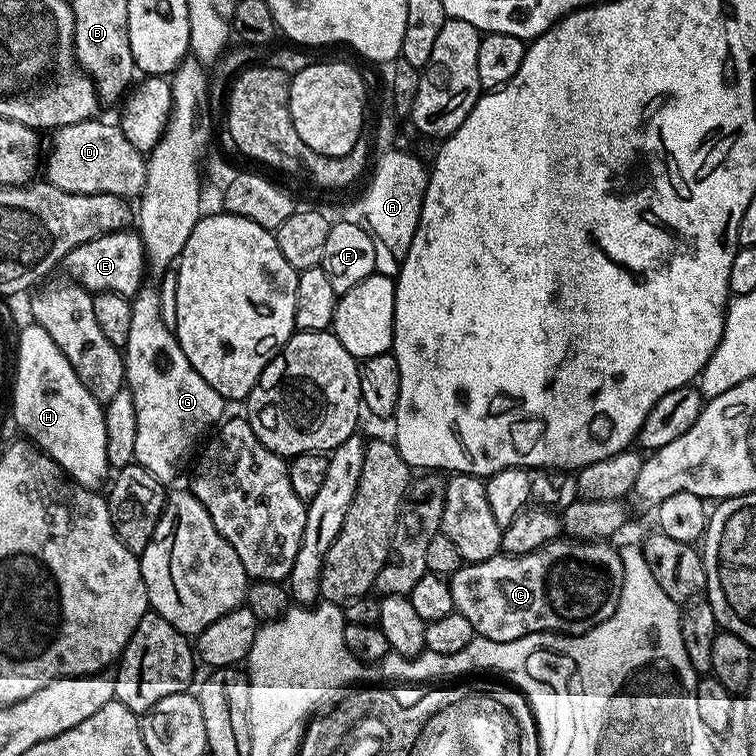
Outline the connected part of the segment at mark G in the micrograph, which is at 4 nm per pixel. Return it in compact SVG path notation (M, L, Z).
M145 286L131 301L130 338L126 338L122 355L126 391L134 398L134 414L138 418L135 463L150 470L161 482L169 482L183 470L184 463L186 468L201 441L225 419L226 401L182 354L175 331L162 318L159 287Z

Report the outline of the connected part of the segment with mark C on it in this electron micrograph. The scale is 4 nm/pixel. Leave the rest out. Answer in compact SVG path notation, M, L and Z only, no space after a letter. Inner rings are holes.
M561 538L549 540L536 552L521 556L497 554L486 562L461 563L448 580L450 594L454 594L456 611L470 622L476 636L505 644L535 632L555 632L565 636L581 636L594 626L606 622L614 614L622 594L624 571L620 553L603 539L582 540Z

